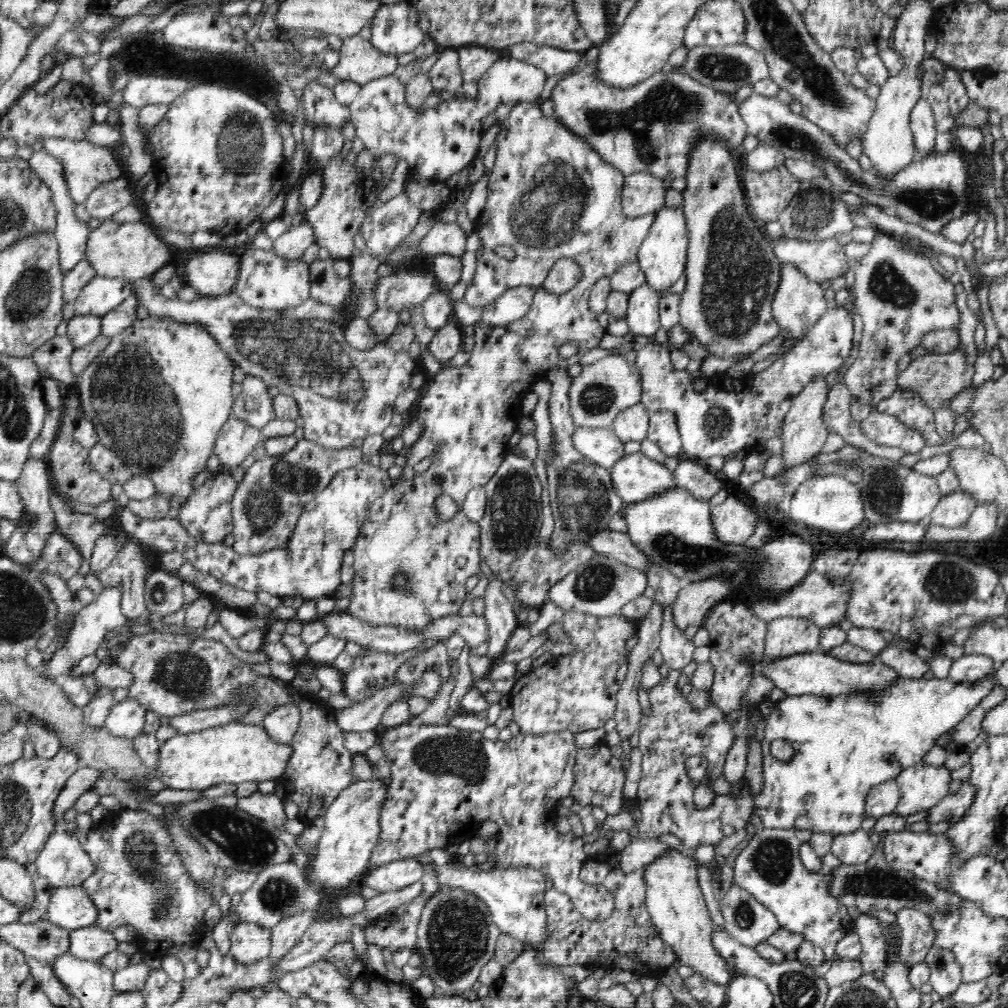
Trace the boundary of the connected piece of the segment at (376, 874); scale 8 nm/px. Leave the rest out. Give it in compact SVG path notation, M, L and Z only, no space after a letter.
M418 858L394 860L394 862L371 868L361 878L361 882L380 893L385 893L402 890L420 881L423 874L424 867Z

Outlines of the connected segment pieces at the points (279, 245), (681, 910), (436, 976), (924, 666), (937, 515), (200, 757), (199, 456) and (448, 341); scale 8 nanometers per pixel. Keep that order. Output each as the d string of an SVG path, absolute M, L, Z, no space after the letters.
M302 222L299 226L291 227L273 241L273 251L278 257L290 261L300 261L303 252L314 243L314 229Z
M671 848L643 870L647 911L659 935L675 953L676 963L690 966L706 980L726 988L736 974L734 967L714 949L714 924L699 885L696 861Z
M440 888L426 901L422 909L419 927L417 928L417 943L415 950L420 952L423 958L422 972L428 975L435 986L442 990L444 995L466 998L472 986L476 984L482 968L495 956L496 944L501 930L494 922L492 913L484 901L476 895L468 893L462 888Z
M889 645L879 653L880 662L890 665L898 676L910 679L922 679L930 670L930 665L913 651L902 650L898 645Z
M962 490L944 495L931 512L929 521L948 528L964 526L977 503L970 493Z
M229 722L200 732L177 734L160 746L158 768L154 778L166 788L204 790L214 785L276 780L285 773L292 754L291 743L278 743L268 736L262 725Z
M152 314L146 319L136 319L124 332L113 336L110 344L99 354L99 356L82 371L79 382L72 389L76 392L85 418L94 423L98 442L106 448L112 449L125 462L130 469L130 475L134 472L142 477L148 477L154 481L156 493L162 493L170 499L170 508L173 509L170 515L175 517L175 511L189 497L189 494L196 488L191 486L195 476L206 469L206 461L212 456L215 440L218 438L225 422L233 412L234 397L232 397L232 370L235 368L233 361L226 355L224 350L217 344L216 339L197 324L180 324L169 318L154 317Z
M452 315L447 324L435 332L428 347L434 359L442 364L460 352L463 338L460 322Z

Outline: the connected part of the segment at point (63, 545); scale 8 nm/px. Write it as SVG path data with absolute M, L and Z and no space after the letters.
M54 530L46 540L43 556L32 566L28 567L34 575L56 574L58 578L67 582L78 574L82 568L82 557L59 530Z

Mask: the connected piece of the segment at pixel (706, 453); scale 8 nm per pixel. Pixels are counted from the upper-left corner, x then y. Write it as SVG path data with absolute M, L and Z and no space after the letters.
M830 305L827 311L799 338L799 341L781 353L775 363L756 374L749 374L736 388L725 388L724 386L710 386L702 391L697 391L693 385L692 376L686 370L676 370L670 360L670 351L666 346L657 342L650 342L637 351L635 361L636 368L641 374L641 403L651 413L659 410L674 411L676 415L676 425L682 437L683 452L686 452L692 460L708 460L711 456L731 457L738 452L756 453L764 449L764 445L770 438L778 438L782 434L784 418L792 406L792 402L800 391L815 376L828 375L838 369L849 356L852 350L852 334L854 332L854 322L852 314L846 307Z

